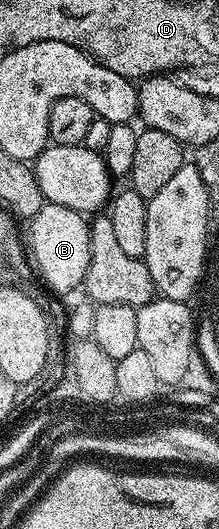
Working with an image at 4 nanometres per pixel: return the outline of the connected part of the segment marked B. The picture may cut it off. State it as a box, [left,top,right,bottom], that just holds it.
[28,202,90,296]

